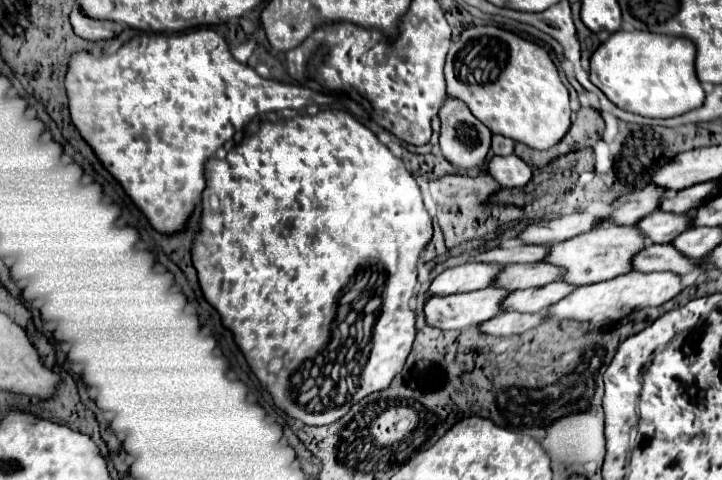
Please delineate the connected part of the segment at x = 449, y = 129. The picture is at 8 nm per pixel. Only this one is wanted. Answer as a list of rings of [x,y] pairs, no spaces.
[[[444,98],[444,104],[438,112],[442,130],[440,130],[440,150],[442,156],[454,164],[456,168],[482,168],[486,154],[490,150],[490,136],[492,132],[466,108],[466,104],[458,98]]]

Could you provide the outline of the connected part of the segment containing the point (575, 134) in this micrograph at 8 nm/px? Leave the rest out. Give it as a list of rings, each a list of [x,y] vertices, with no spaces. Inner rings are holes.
[[[580,108],[578,114],[576,114],[576,118],[574,118],[574,122],[572,122],[572,126],[570,126],[570,130],[568,130],[568,134],[566,134],[568,136],[568,144],[572,144],[572,148],[580,150],[582,138],[596,140],[592,134],[600,136],[596,132],[596,110],[592,110],[592,108]],[[586,134],[590,134],[590,136],[586,136]]]

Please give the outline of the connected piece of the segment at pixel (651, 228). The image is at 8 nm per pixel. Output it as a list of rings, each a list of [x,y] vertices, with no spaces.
[[[654,212],[652,216],[646,216],[638,222],[640,230],[656,244],[668,244],[678,234],[688,230],[692,226],[692,212],[676,214],[676,212]]]

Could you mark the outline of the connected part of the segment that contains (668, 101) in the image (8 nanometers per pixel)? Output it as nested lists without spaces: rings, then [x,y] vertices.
[[[618,30],[592,54],[590,80],[622,110],[648,118],[672,118],[704,104],[704,90],[696,78],[694,56],[696,46],[686,38],[644,30]]]

